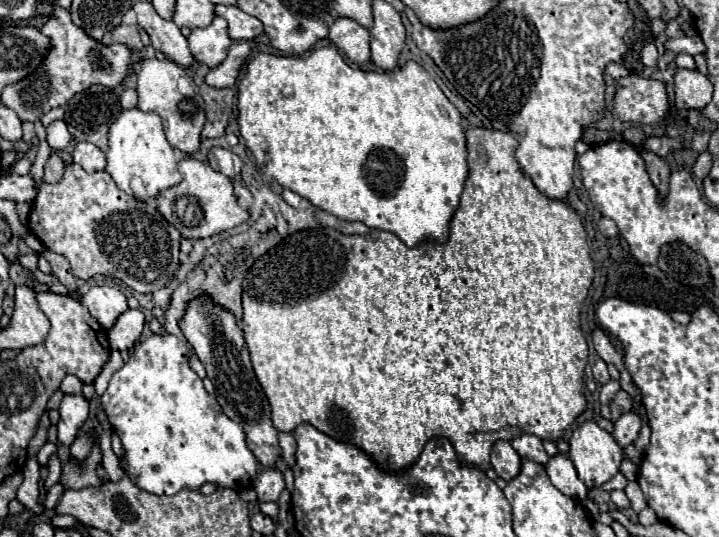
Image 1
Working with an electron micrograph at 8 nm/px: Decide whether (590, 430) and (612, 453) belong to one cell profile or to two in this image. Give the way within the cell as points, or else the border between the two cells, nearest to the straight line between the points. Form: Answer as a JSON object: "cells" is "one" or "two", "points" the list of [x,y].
{"cells":"one","points":[[604,440]]}

